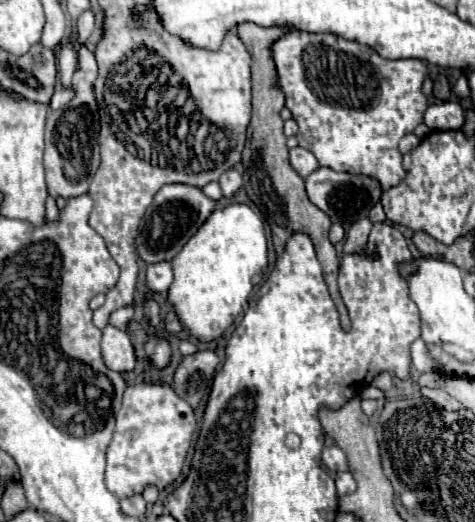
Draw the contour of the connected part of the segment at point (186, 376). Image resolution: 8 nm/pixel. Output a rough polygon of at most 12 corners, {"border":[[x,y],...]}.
{"border":[[214,351],[182,359],[176,393],[196,407],[206,399],[218,367]]}

